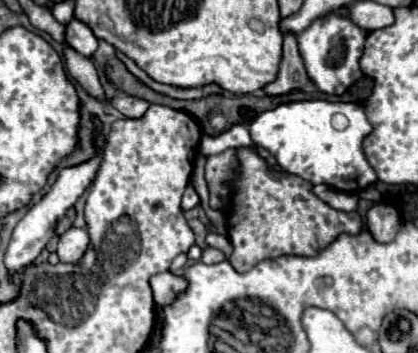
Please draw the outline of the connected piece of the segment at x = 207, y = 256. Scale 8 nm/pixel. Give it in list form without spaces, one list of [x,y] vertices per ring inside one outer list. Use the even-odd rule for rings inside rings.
[[[206,247],[204,251],[202,251],[202,261],[204,263],[208,263],[208,265],[212,265],[212,263],[218,263],[218,261],[224,261],[226,257],[224,257],[224,253],[220,251],[220,249],[214,249],[214,247]]]

